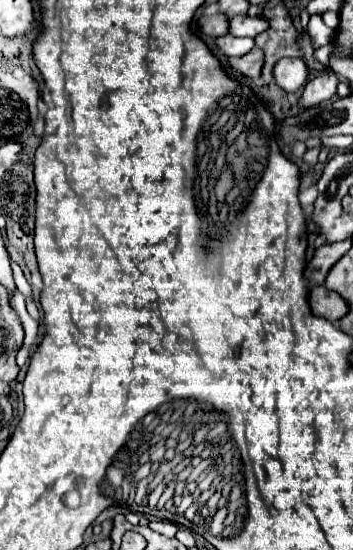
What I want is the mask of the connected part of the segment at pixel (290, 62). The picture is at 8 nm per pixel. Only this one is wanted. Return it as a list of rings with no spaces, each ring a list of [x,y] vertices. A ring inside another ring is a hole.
[[[285,57],[285,59],[277,61],[273,75],[275,75],[277,87],[281,87],[285,93],[293,95],[299,89],[303,89],[303,85],[309,81],[311,69],[307,67],[307,63],[303,63],[301,57],[297,57],[297,59]]]

